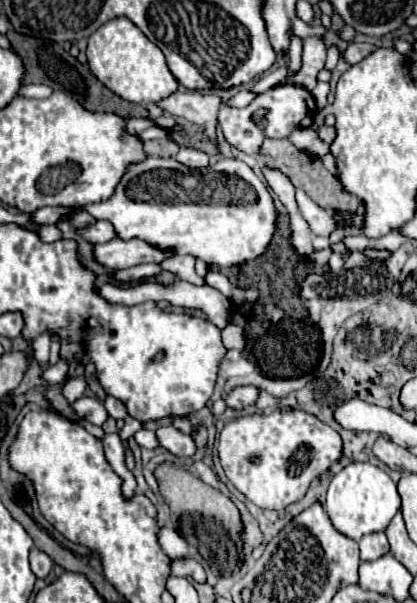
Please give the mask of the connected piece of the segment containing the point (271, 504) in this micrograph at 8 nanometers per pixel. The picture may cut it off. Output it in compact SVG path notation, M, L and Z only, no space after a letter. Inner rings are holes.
M275 410L269 416L251 414L251 416L235 418L229 424L225 424L220 432L218 444L218 456L229 482L243 496L247 496L255 506L265 510L285 510L289 504L299 502L305 496L309 484L317 476L327 472L329 466L341 460L341 452L343 452L343 440L339 432L335 432L331 426L323 424L319 418L303 410ZM253 456L259 458L259 464L251 462Z

